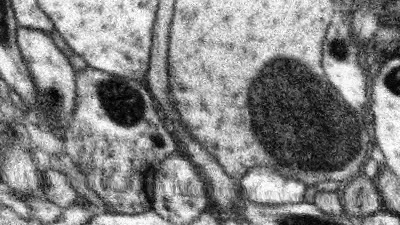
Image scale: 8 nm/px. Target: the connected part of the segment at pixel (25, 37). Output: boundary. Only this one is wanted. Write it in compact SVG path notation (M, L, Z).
M19 26L18 44L29 66L28 73L34 81L36 93L39 94L34 106L25 103L26 111L28 115L37 117L40 127L50 129L56 136L62 138L66 129L71 127L70 121L78 100L78 70L60 51L50 34L44 33L43 30Z

